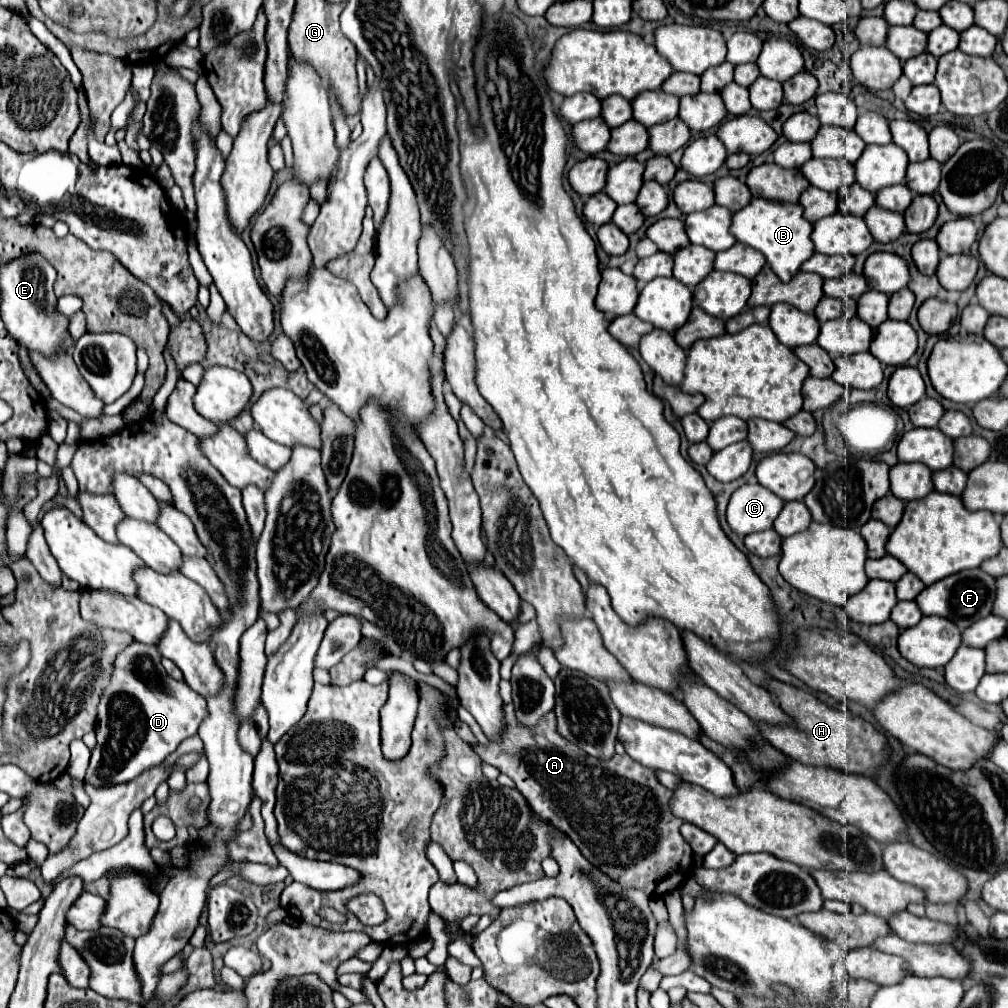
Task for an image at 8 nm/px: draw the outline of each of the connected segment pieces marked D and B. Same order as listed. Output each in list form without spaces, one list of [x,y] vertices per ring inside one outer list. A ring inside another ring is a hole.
[[[131,642],[121,650],[113,662],[113,672],[107,688],[101,694],[97,706],[97,746],[91,752],[91,762],[85,774],[85,784],[93,786],[115,786],[135,780],[141,772],[161,764],[187,736],[193,736],[205,718],[205,698],[193,692],[187,684],[167,676],[165,668],[159,662],[159,652],[151,644]]]
[[[755,198],[745,208],[735,212],[733,214],[733,224],[731,224],[733,236],[739,242],[759,250],[767,258],[773,272],[783,282],[789,282],[799,272],[801,264],[805,260],[809,260],[809,256],[815,254],[815,244],[811,240],[811,230],[813,230],[813,224],[803,218],[801,204],[771,202],[771,200],[765,200],[765,198]]]

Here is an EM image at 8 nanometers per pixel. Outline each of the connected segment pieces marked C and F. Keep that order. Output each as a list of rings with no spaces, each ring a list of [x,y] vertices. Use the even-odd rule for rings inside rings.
[[[743,484],[737,488],[727,506],[727,522],[739,536],[773,528],[785,502],[761,484]]]
[[[973,568],[973,570],[963,570],[957,572],[949,578],[943,578],[931,586],[925,588],[925,592],[921,592],[921,596],[917,596],[917,604],[921,608],[921,612],[925,616],[943,616],[947,620],[951,620],[953,624],[959,626],[959,630],[965,630],[969,624],[985,618],[991,614],[993,610],[993,602],[995,602],[995,578],[985,574],[981,568]]]

